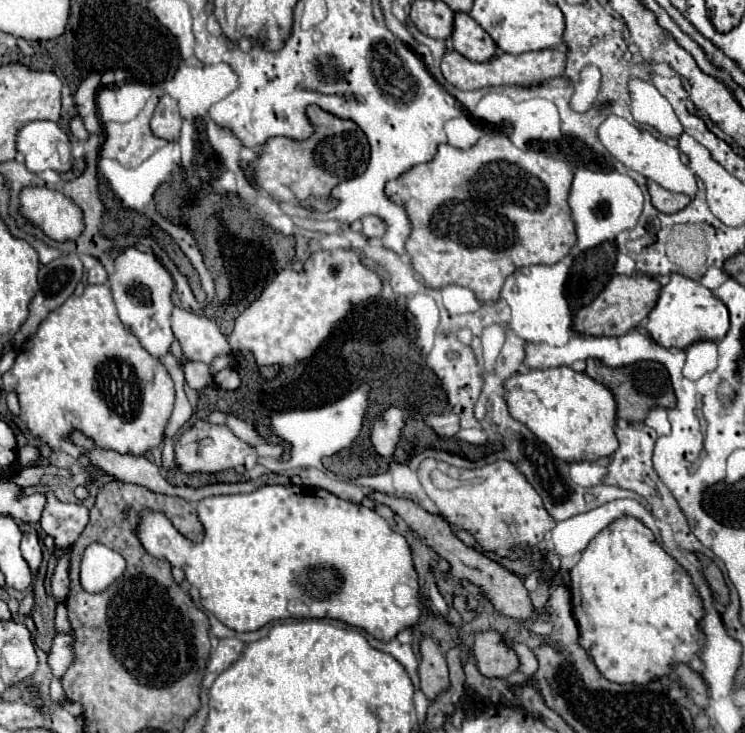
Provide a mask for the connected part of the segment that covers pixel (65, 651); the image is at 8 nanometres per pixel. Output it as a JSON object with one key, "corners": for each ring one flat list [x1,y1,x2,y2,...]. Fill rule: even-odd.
{"corners":[[57,635,53,641,53,649,49,653,49,665,55,677,63,677,67,667,73,661,73,637,71,635]]}

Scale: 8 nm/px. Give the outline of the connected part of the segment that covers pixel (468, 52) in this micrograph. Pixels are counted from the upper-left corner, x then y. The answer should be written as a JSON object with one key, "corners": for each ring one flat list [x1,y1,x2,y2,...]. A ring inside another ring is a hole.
{"corners":[[455,13,455,27,451,39,455,51,459,51,463,57,475,63,491,61,491,57,497,51,495,41,467,13]]}

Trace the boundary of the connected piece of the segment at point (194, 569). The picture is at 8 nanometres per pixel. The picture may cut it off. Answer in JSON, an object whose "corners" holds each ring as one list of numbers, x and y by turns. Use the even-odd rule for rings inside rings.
{"corners":[[263,485,257,491,245,493,245,495,205,497,197,503,197,513,199,513,199,521,205,529,205,537,203,537,201,543,191,543,189,539,181,537,181,533,171,525,171,521,163,513,155,513,155,511,143,513,141,525,137,527,137,535,139,535,139,541,143,543,143,547,153,557,167,559,171,565,183,567,187,581,193,587,197,587,199,593,201,593,201,605,207,611,211,611,223,625,227,625,229,629,235,629,237,633,257,631,271,621,289,619,289,613,291,613,293,619,325,619,325,617,337,619,337,621,349,623,353,627,365,629,367,633,371,633,379,641,391,641,391,639,397,637,397,633,403,631,403,627,415,625,419,621,419,617,423,615,423,605,421,605,421,595,419,595,419,577,417,577,417,571,413,567,409,543,405,541,405,537,401,533,395,533,377,511,373,511,369,507,343,501,343,499,335,497,333,493,329,493,325,489,311,489,309,493,301,493,301,485]]}

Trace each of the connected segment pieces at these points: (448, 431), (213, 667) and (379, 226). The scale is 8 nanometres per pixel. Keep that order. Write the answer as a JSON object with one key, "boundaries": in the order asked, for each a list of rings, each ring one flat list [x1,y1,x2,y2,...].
{"boundaries":[[[445,413,445,415,431,415,427,419,427,423,435,429,437,435,441,437,453,437,461,431,459,427,459,417,455,417,455,413]],[[221,639,219,647,211,651,207,669,213,673,221,673,223,669,229,669,239,659,239,653,243,653,243,649,245,649,245,643,239,639]],[[365,217,361,231,367,237,383,237,383,233,387,231,387,225,383,225,383,221,379,221,379,217]]]}

